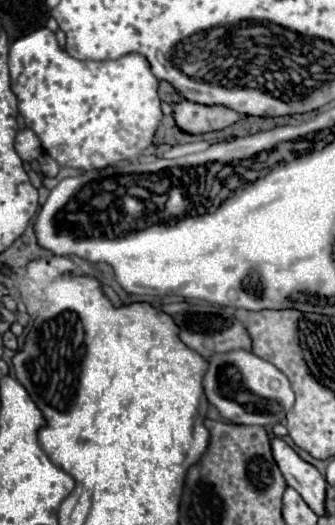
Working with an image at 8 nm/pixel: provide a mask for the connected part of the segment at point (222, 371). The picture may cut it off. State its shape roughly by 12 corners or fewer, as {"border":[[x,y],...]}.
{"border":[[256,354],[212,356],[208,402],[224,418],[274,426],[294,406],[288,378]]}

